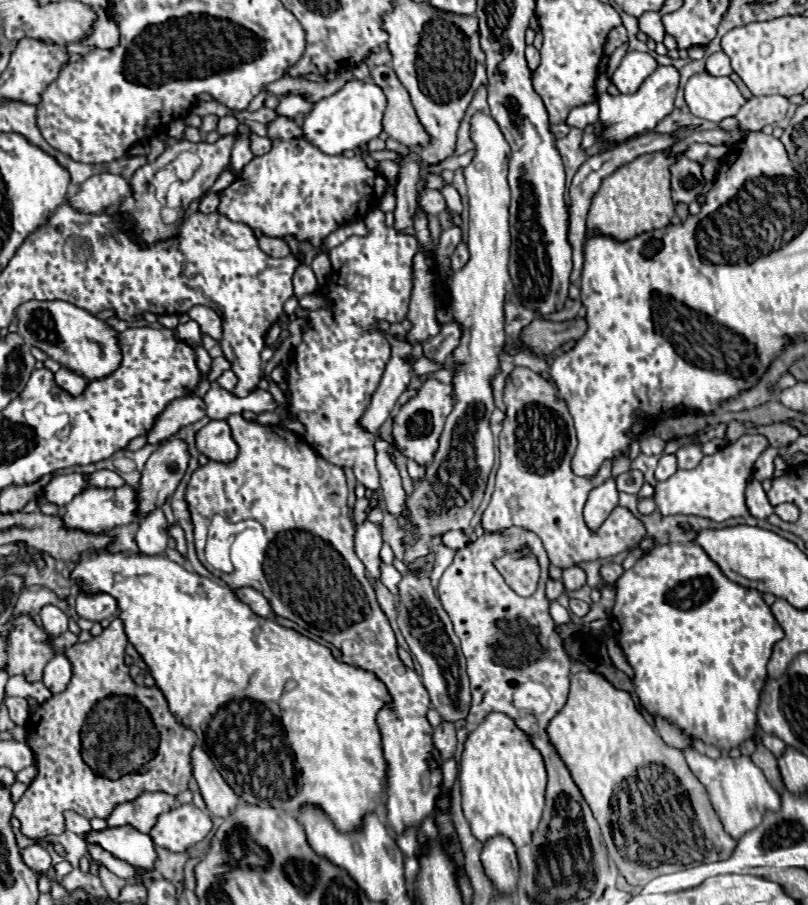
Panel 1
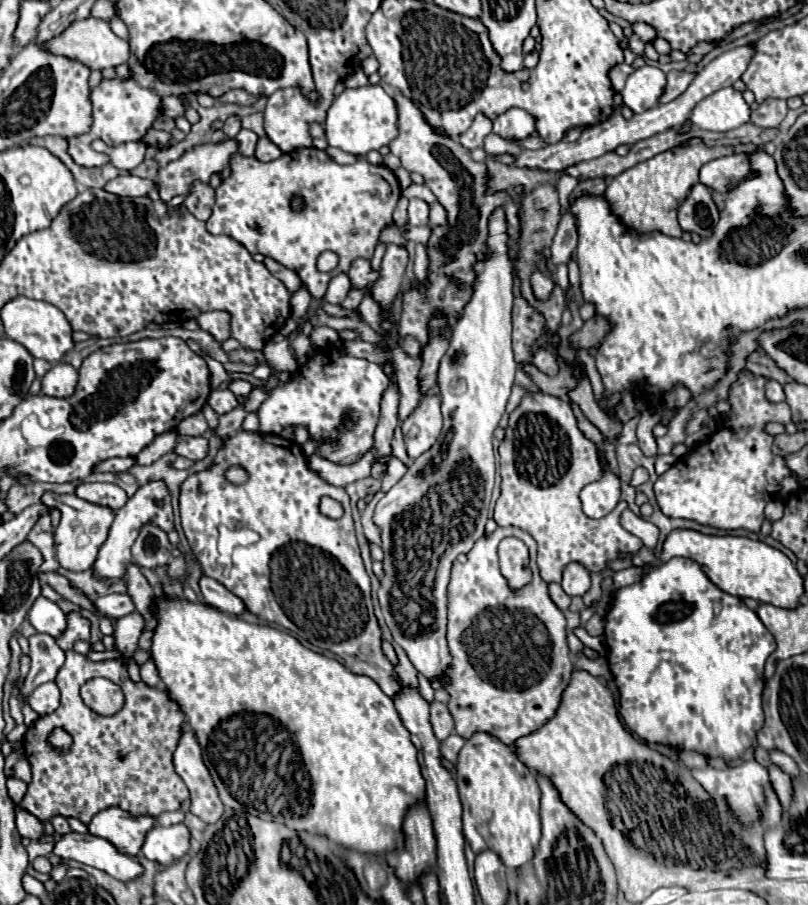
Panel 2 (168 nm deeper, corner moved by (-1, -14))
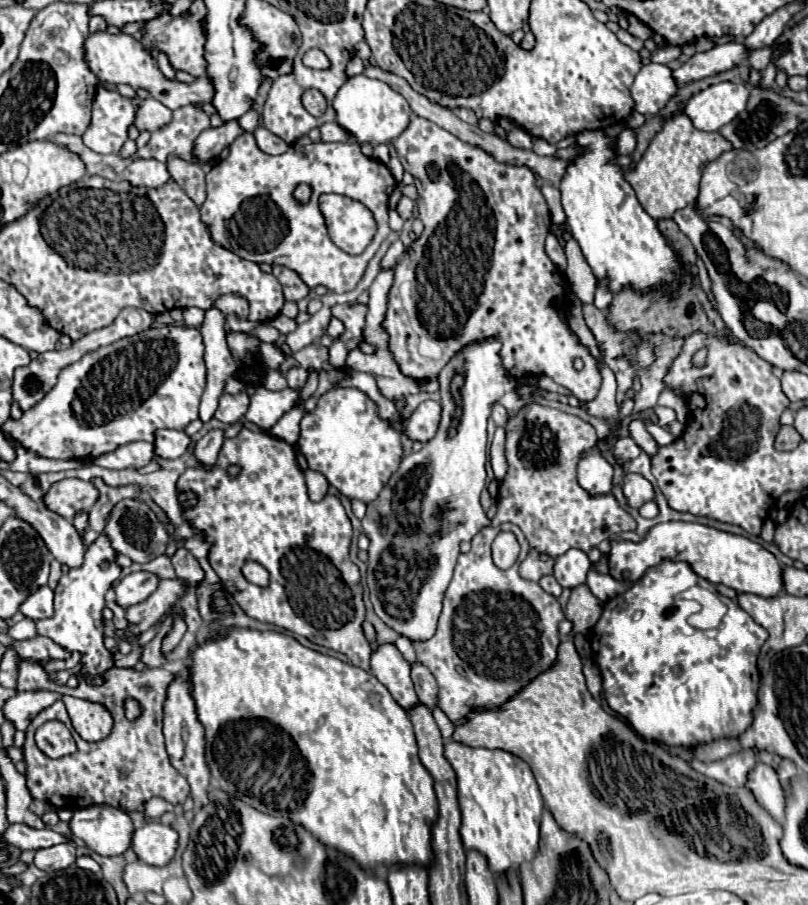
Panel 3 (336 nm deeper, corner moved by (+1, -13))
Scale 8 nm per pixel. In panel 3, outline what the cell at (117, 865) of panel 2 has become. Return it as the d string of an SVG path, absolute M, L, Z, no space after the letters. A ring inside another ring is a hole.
M9 824L9 828L3 834L3 840L19 850L37 850L37 848L49 848L55 846L59 842L69 842L67 838L63 838L61 834L53 832L51 828L31 828L27 824Z

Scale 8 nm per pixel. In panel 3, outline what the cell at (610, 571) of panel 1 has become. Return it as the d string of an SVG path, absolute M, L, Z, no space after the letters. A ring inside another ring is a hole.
M693 522L655 524L641 538L641 542L613 540L611 552L609 552L609 574L615 580L637 582L643 578L647 568L661 564L661 560L675 560L675 562L683 560L693 568L697 576L713 584L725 584L737 592L751 592L751 594L769 598L783 588L781 566L771 552L751 542L749 538L727 534L711 526L693 524Z

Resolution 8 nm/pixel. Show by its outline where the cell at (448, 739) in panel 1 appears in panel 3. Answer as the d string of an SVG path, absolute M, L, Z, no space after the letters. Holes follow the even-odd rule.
M415 662L411 666L411 680L415 686L415 692L419 696L419 702L423 702L427 708L437 706L437 682L431 674L431 670L427 666L423 666L421 662Z

